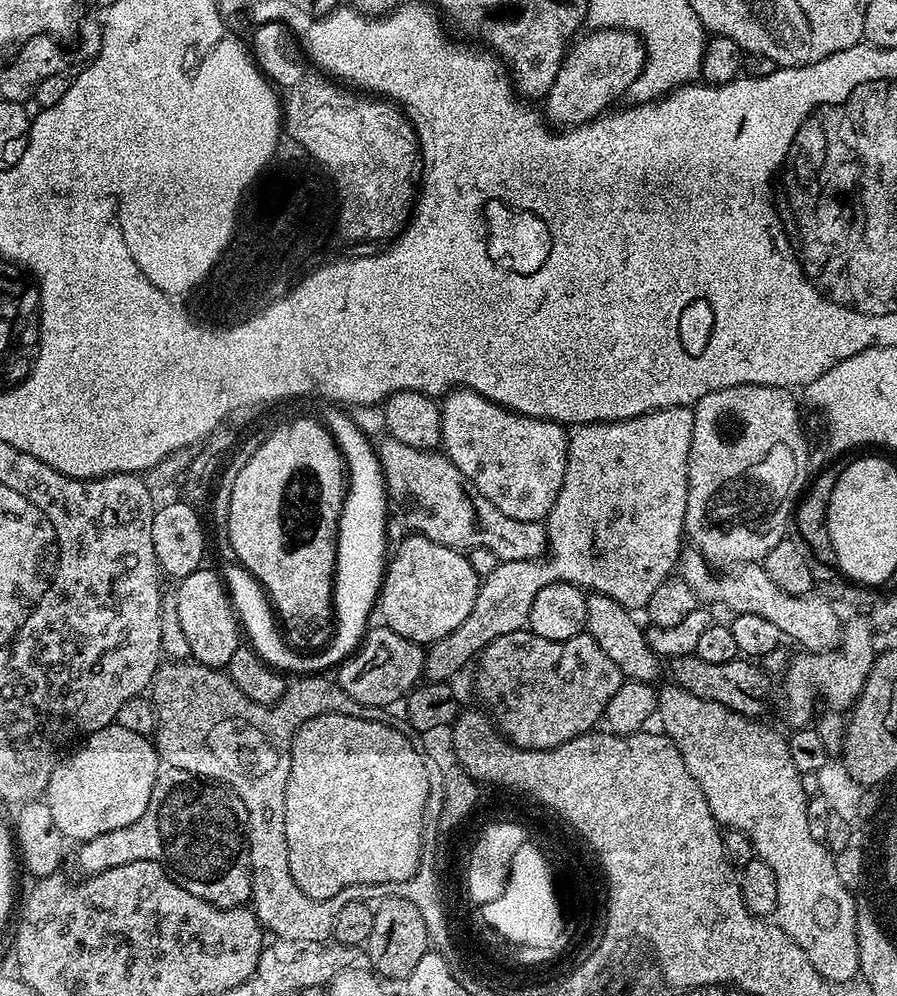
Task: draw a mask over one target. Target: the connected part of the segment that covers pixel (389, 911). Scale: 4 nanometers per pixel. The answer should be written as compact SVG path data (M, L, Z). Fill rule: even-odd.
M403 894L387 896L375 905L372 916L374 925L371 927L370 938L364 945L364 950L368 952L371 962L369 962L371 969L386 980L387 978L407 979L419 959L424 957L430 948L426 922L423 921L418 906Z

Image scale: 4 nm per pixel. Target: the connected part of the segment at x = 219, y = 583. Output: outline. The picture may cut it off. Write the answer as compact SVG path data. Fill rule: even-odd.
M201 566L197 572L179 581L175 594L178 598L178 622L182 622L182 631L190 642L191 659L208 668L227 669L230 658L234 658L234 650L242 646L242 632L221 573Z

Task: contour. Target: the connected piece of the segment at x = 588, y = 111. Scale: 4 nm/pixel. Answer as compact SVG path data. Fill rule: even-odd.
M598 28L589 33L589 36L581 35L564 53L558 78L554 78L554 86L550 86L543 101L542 112L549 125L567 130L605 115L615 105L612 103L631 89L634 78L644 69L644 44L638 32Z

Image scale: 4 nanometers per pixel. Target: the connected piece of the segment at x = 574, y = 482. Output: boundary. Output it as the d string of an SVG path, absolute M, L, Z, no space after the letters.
M688 406L659 408L653 412L647 412L641 416L626 418L625 420L581 424L573 427L568 437L568 457L566 458L566 474L562 478L562 490L558 490L554 506L546 517L546 527L548 529L547 551L550 554L538 560L523 560L522 562L510 562L509 564L502 562L490 575L483 577L480 582L480 589L476 595L476 601L474 602L474 610L470 610L470 614L466 614L466 622L462 622L462 626L458 626L458 630L454 630L446 638L436 641L435 644L427 649L424 658L424 676L429 681L451 681L453 679L451 676L458 675L460 668L466 667L468 663L471 665L479 657L480 653L483 652L484 647L490 642L494 642L494 638L502 638L502 634L510 634L511 632L527 629L530 606L534 602L535 596L538 595L538 590L542 590L542 586L547 584L575 584L577 588L587 590L589 593L601 592L603 596L614 598L614 602L618 602L629 610L637 610L636 608L640 608L640 610L647 609L650 602L650 594L654 594L654 590L658 590L658 586L662 586L662 582L673 575L675 568L672 567L675 564L677 567L678 559L682 554L680 539L683 541L686 536L684 515L686 514L686 498L688 497L690 438L693 434L694 414L692 413L692 408Z

